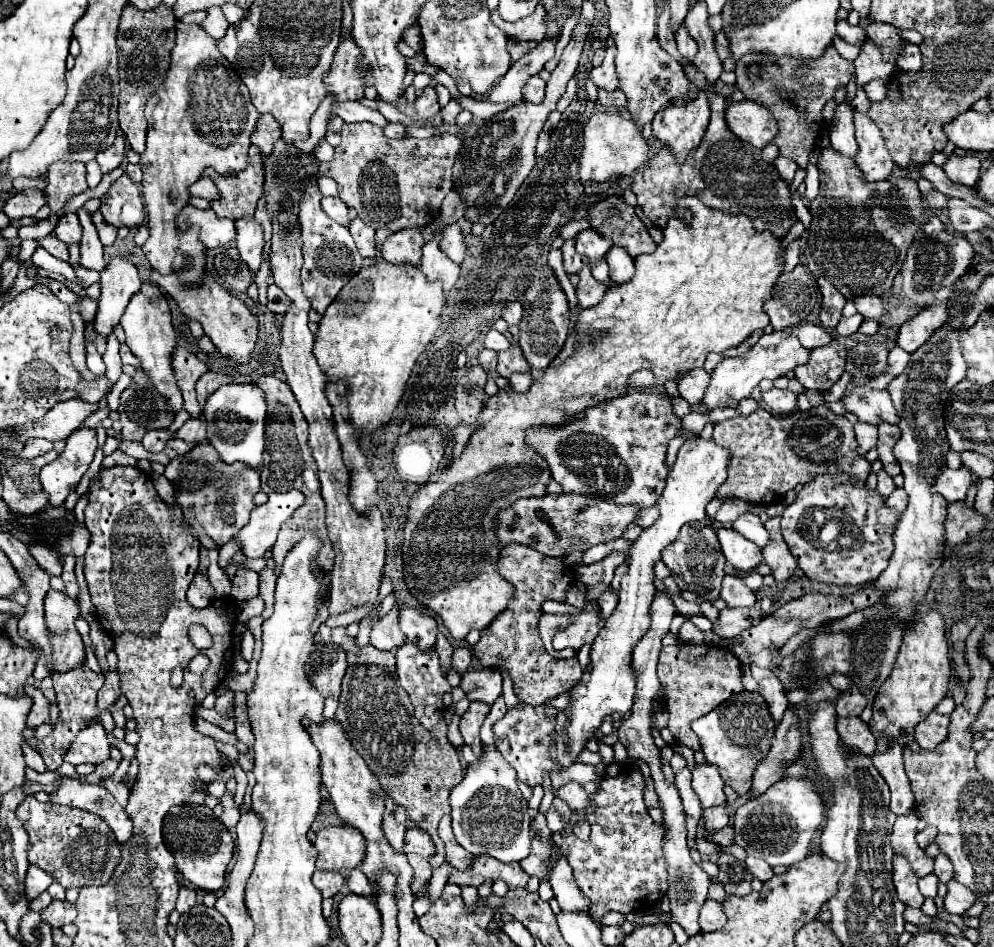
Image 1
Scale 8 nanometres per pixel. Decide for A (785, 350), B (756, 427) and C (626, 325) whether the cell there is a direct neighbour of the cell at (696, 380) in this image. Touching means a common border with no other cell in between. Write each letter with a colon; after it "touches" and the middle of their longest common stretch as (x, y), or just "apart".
A: touches (707, 387)
B: apart
C: touches (688, 372)

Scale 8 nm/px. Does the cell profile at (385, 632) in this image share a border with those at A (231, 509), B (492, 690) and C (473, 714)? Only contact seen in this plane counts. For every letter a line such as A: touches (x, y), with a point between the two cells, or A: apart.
A: apart
B: apart
C: apart

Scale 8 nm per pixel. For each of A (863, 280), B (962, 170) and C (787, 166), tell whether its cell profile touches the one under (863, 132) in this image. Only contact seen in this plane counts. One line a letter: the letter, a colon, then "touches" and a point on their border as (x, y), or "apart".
A: touches (862, 177)
B: apart
C: apart

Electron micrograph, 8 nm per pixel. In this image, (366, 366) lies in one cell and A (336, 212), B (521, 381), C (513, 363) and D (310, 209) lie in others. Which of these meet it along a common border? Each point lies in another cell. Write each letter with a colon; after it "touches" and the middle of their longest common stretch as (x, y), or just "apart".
A: apart
B: apart
C: apart
D: touches (341, 289)

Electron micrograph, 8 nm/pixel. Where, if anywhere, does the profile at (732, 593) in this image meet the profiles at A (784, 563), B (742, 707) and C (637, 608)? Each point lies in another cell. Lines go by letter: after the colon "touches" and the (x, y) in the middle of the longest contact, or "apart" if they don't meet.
A: apart
B: apart
C: apart

